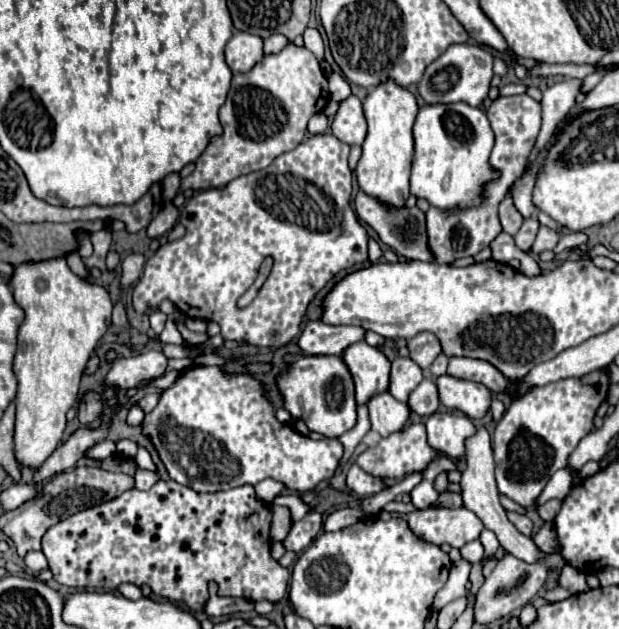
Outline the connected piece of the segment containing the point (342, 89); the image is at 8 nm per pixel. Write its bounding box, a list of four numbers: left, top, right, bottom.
[329,73,351,101]

